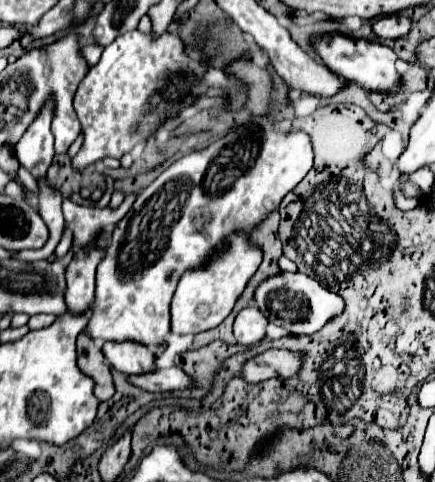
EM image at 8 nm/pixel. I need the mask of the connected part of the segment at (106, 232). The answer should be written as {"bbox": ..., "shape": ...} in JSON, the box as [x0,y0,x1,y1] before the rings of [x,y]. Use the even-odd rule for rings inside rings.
{"bbox":[63,192,135,248],"shape":[[[113,192],[109,208],[91,208],[91,206],[81,206],[81,204],[71,202],[71,200],[65,200],[63,202],[65,222],[75,222],[73,224],[75,242],[79,240],[79,244],[75,244],[75,248],[93,242],[95,236],[99,234],[99,230],[101,230],[101,236],[97,238],[95,248],[107,248],[109,246],[109,238],[111,238],[111,228],[129,212],[133,200],[135,200],[135,196],[127,196],[123,200],[121,192]]]}

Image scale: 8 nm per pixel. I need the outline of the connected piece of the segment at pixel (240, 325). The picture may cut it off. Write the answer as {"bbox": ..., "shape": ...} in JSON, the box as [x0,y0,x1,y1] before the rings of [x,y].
{"bbox":[233,306,269,346],"shape":[[[249,306],[241,310],[235,318],[235,324],[233,324],[235,340],[241,346],[255,346],[267,336],[267,324],[269,320],[265,318],[265,314],[261,314],[257,306]]]}

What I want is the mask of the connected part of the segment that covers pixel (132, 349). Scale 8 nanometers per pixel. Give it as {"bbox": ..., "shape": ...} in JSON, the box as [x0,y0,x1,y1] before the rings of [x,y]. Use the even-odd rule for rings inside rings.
{"bbox":[101,342,157,376],"shape":[[[105,342],[101,350],[107,362],[121,372],[141,376],[157,370],[155,354],[147,346],[139,346],[135,342]]]}

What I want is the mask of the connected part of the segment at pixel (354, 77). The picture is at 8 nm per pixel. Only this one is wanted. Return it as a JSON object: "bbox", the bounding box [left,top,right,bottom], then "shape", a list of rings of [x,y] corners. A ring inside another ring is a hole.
{"bbox":[315,34,403,94],"shape":[[[331,34],[315,38],[315,50],[321,56],[321,60],[335,72],[341,74],[345,80],[359,84],[367,92],[379,92],[379,94],[397,94],[403,86],[403,78],[395,68],[397,54],[393,48],[369,42],[369,40],[355,40],[343,34]]]}

